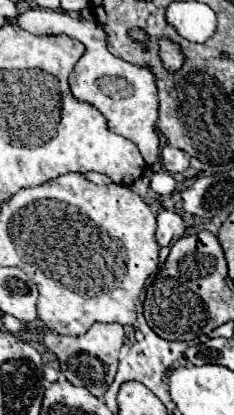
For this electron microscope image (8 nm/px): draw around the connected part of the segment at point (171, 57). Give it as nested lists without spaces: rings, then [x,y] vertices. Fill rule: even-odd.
[[[162,38],[160,58],[162,58],[162,64],[166,66],[166,70],[170,70],[170,72],[180,70],[182,62],[186,62],[186,58],[182,58],[182,48],[176,42],[170,42],[170,38]]]

